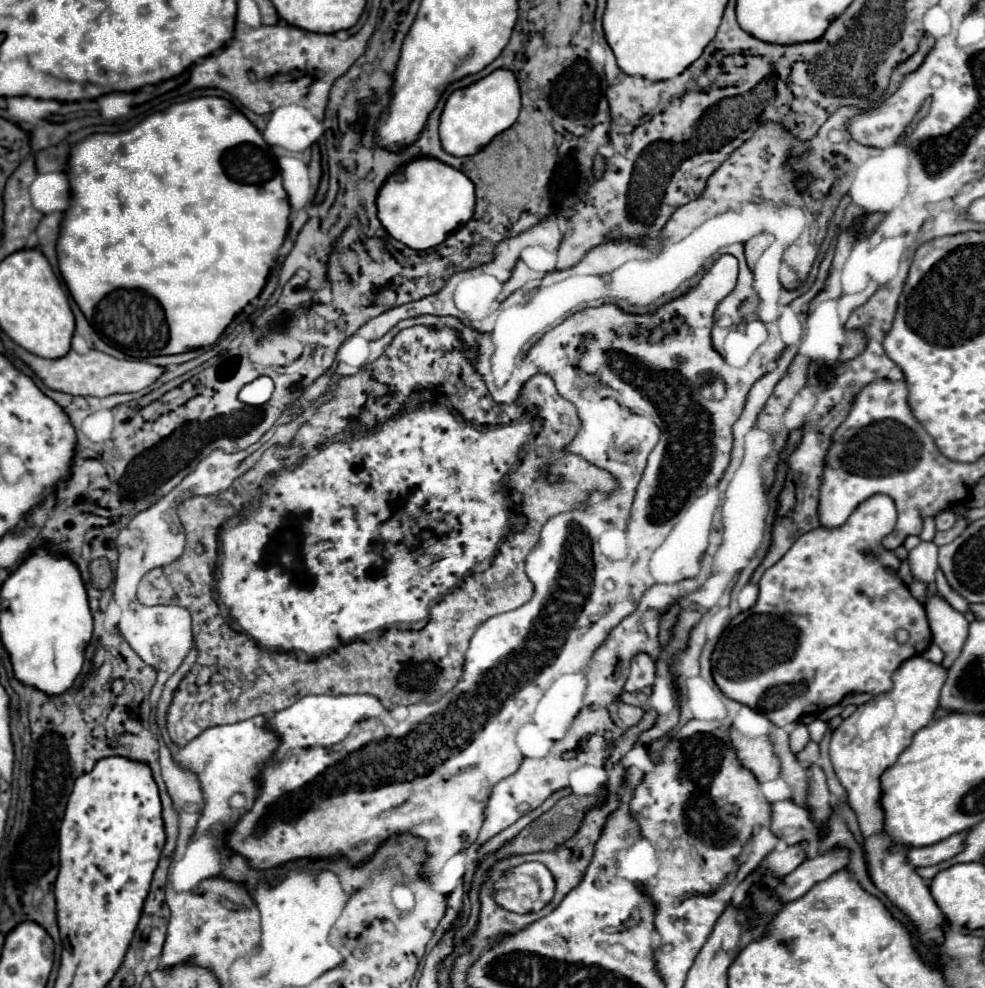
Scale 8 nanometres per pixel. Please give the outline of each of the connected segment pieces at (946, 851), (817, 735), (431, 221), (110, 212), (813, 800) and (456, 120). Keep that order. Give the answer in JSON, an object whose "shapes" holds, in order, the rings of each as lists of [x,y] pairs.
{"shapes":[[[[955,833],[953,837],[947,837],[945,841],[939,841],[937,845],[927,845],[927,847],[911,847],[907,851],[907,861],[913,867],[927,867],[927,865],[937,865],[941,861],[947,861],[949,857],[955,857],[965,843],[965,833]]],[[[813,719],[813,721],[807,725],[807,729],[809,729],[811,739],[813,739],[815,743],[819,743],[819,741],[821,741],[821,737],[823,737],[823,733],[827,731],[827,723],[825,723],[825,721],[821,721],[821,719]]],[[[417,159],[399,167],[377,197],[379,221],[391,237],[415,251],[441,245],[455,229],[463,227],[475,211],[475,187],[467,175],[437,161]]],[[[197,97],[183,103],[175,103],[165,111],[149,115],[131,131],[125,133],[95,133],[85,137],[83,141],[75,143],[69,149],[67,159],[67,177],[71,183],[71,199],[69,209],[59,225],[59,239],[57,239],[57,259],[61,277],[91,323],[91,327],[109,343],[117,345],[123,353],[145,359],[153,355],[173,355],[185,353],[187,349],[199,349],[215,343],[225,327],[235,319],[235,315],[255,299],[269,275],[269,269],[275,261],[279,247],[285,241],[285,233],[289,227],[289,201],[287,193],[283,193],[281,171],[277,165],[277,157],[273,155],[271,147],[263,141],[257,127],[243,117],[241,111],[231,109],[233,103],[221,97]]],[[[819,765],[809,767],[809,791],[807,791],[807,809],[813,825],[817,827],[817,841],[829,835],[827,821],[833,815],[833,799],[827,789],[825,771]]],[[[497,69],[467,89],[457,89],[445,103],[441,113],[439,137],[441,145],[449,155],[469,157],[479,153],[495,135],[509,129],[521,109],[521,93],[515,75],[507,69]]]]}

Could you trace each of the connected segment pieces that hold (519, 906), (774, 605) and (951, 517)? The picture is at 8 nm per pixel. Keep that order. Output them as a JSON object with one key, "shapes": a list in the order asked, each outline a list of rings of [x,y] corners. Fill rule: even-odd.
{"shapes":[[[[521,863],[495,881],[497,905],[513,913],[541,911],[553,899],[553,891],[553,875],[541,863]]],[[[881,493],[873,495],[841,527],[819,527],[803,533],[785,557],[763,573],[757,603],[729,621],[711,655],[711,673],[725,697],[763,713],[777,727],[787,727],[803,715],[819,715],[825,707],[837,705],[849,693],[879,695],[893,687],[893,671],[909,657],[921,655],[931,643],[925,607],[911,597],[895,573],[901,561],[881,547],[881,539],[893,531],[895,523],[897,509],[893,499]],[[801,591],[811,591],[811,595],[797,597]],[[897,629],[909,631],[907,643],[895,639]]],[[[943,511],[937,515],[937,531],[947,531],[955,525],[957,521],[957,515],[953,511]]]]}

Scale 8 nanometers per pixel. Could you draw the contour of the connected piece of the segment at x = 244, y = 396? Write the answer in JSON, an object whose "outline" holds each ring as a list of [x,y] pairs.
{"outline":[[[259,377],[251,383],[247,383],[241,393],[239,393],[239,401],[245,403],[245,405],[251,405],[251,407],[257,407],[257,405],[263,405],[269,401],[273,393],[273,381],[269,377]]]}

